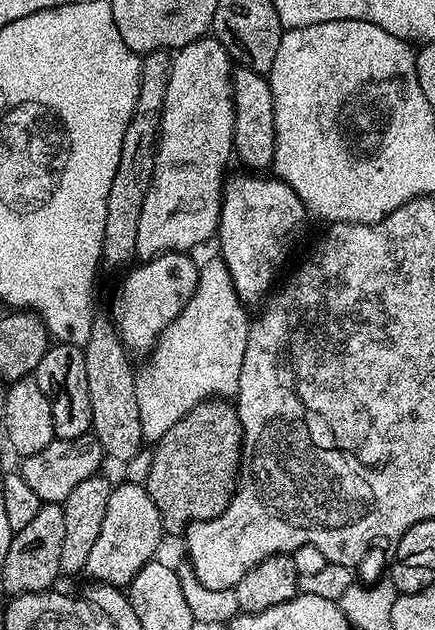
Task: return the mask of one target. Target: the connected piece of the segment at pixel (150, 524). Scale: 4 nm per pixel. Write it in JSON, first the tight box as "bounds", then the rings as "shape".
{"bounds":[83,481,166,588],"shape":[[[127,481],[113,485],[106,504],[106,517],[102,519],[102,532],[98,532],[98,540],[86,559],[83,573],[89,574],[92,582],[127,588],[144,565],[159,555],[156,553],[163,538],[166,538],[166,531],[154,500],[150,500],[147,485]]]}

